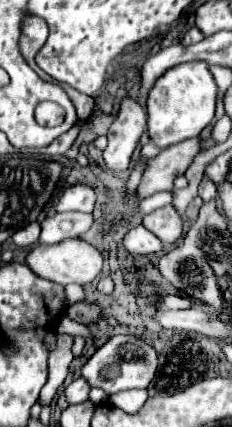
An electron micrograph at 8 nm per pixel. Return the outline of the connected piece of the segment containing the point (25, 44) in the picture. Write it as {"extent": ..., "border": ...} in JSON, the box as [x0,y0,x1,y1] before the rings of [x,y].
{"extent":[21,17,53,81],"border":[[[27,17],[27,21],[23,23],[23,35],[21,35],[21,53],[25,57],[25,61],[31,65],[31,69],[35,73],[39,73],[39,77],[43,77],[45,81],[53,81],[49,75],[45,75],[39,65],[35,63],[35,55],[37,51],[45,45],[47,41],[47,25],[45,21],[39,21],[39,17]]]}

